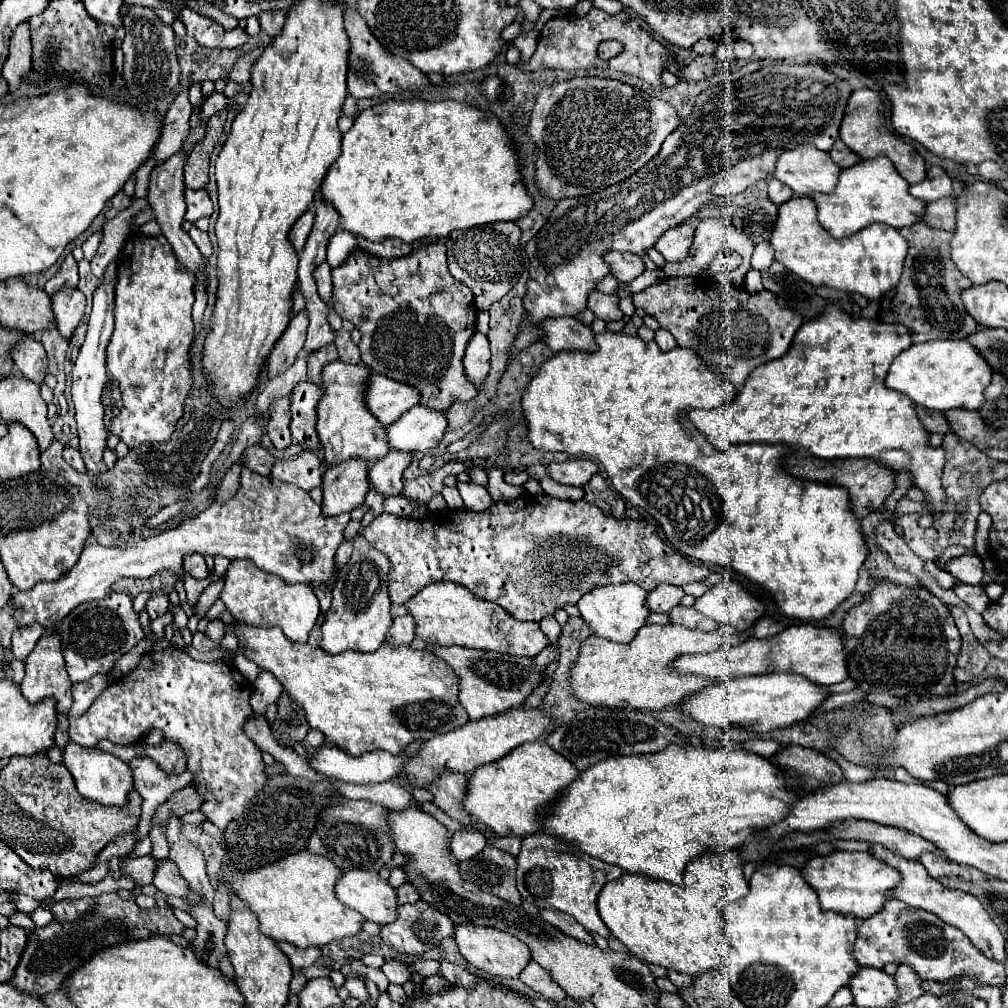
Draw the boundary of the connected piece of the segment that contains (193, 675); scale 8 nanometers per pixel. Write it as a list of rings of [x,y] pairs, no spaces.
[[[169,646],[165,648],[165,652],[157,652],[157,658],[155,658],[155,652],[143,656],[141,664],[133,672],[109,684],[97,696],[93,706],[83,714],[83,718],[81,716],[69,718],[69,724],[71,724],[69,736],[71,736],[71,742],[81,746],[95,746],[103,738],[121,746],[131,746],[145,732],[159,728],[165,738],[171,738],[181,748],[185,748],[187,764],[189,764],[189,770],[193,772],[193,784],[205,798],[201,812],[207,814],[209,822],[213,822],[217,828],[223,830],[231,820],[243,814],[243,808],[259,794],[259,790],[263,790],[263,784],[267,782],[263,774],[265,762],[261,758],[261,750],[243,734],[243,724],[253,714],[249,696],[251,696],[251,684],[231,664],[197,662],[185,650]]]

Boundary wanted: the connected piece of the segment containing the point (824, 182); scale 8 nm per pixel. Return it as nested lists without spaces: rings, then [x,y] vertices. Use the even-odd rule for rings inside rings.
[[[803,146],[779,156],[773,176],[787,184],[797,196],[809,196],[813,192],[831,194],[837,186],[841,168],[831,156],[819,148]]]

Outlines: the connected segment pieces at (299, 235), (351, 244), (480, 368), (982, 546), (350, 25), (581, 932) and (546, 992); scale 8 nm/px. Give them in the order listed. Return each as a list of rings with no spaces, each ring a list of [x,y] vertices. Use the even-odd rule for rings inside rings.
[[[307,210],[291,228],[289,232],[289,240],[293,244],[293,248],[299,252],[303,246],[305,246],[305,240],[313,228],[313,222],[315,222],[315,212],[313,210]]]
[[[339,228],[339,230],[331,236],[331,240],[329,240],[329,244],[327,244],[327,264],[329,264],[331,268],[337,268],[339,264],[343,264],[343,260],[345,260],[355,248],[359,248],[355,236],[353,236],[351,232]]]
[[[475,332],[473,338],[467,344],[463,364],[465,364],[465,374],[469,376],[469,380],[477,388],[481,388],[483,380],[489,374],[489,356],[491,354],[489,354],[489,340],[487,340],[487,336],[481,334],[481,332]]]
[[[981,512],[977,516],[977,554],[979,556],[987,556],[987,536],[989,536],[989,526],[991,526],[991,518]]]
[[[343,2],[343,20],[345,20],[345,32],[351,40],[351,48],[349,48],[349,62],[347,62],[347,92],[353,98],[373,98],[373,96],[381,96],[385,92],[401,92],[401,90],[409,90],[409,88],[419,88],[427,84],[427,76],[417,70],[409,60],[397,58],[393,56],[387,48],[383,48],[379,44],[379,40],[371,34],[371,30],[367,28],[367,22],[363,20],[363,16],[359,16],[357,8]]]
[[[553,908],[539,910],[539,914],[541,914],[541,918],[543,918],[545,922],[557,926],[561,932],[565,932],[565,934],[577,938],[577,940],[583,940],[583,942],[587,942],[587,944],[593,942],[593,938],[589,936],[589,932],[587,932],[573,916],[563,914],[563,912],[557,912],[557,910],[553,910]]]
[[[531,960],[529,964],[527,964],[527,968],[521,972],[521,976],[519,976],[529,988],[533,988],[535,992],[539,992],[539,994],[543,994],[543,998],[547,998],[547,1000],[551,1000],[551,1002],[561,1002],[567,994],[563,992],[563,988],[551,978],[551,974],[545,970],[545,968],[541,968],[535,960]]]

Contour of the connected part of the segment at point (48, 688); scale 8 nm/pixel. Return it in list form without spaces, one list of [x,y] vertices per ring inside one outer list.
[[[55,632],[43,634],[39,638],[39,642],[35,644],[35,648],[31,650],[31,654],[25,660],[25,680],[21,682],[21,692],[23,696],[31,702],[37,704],[47,696],[55,696],[57,698],[57,710],[59,714],[65,714],[71,708],[71,688],[73,682],[69,680],[69,674],[65,670],[65,658],[63,658],[63,650],[61,650],[61,636],[57,636]]]

